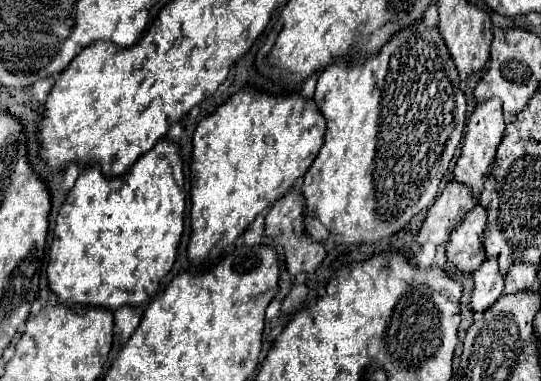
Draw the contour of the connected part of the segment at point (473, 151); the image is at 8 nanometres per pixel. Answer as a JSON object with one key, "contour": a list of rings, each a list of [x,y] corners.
{"contour":[[[490,98],[486,102],[480,102],[472,116],[468,118],[468,124],[466,124],[466,136],[464,136],[464,142],[462,142],[462,150],[460,150],[460,158],[456,162],[456,168],[454,168],[454,176],[458,182],[466,184],[472,188],[474,196],[480,194],[490,170],[492,170],[492,164],[494,164],[494,154],[496,154],[496,148],[502,140],[502,134],[504,134],[504,112],[502,112],[502,102],[498,98]]]}

